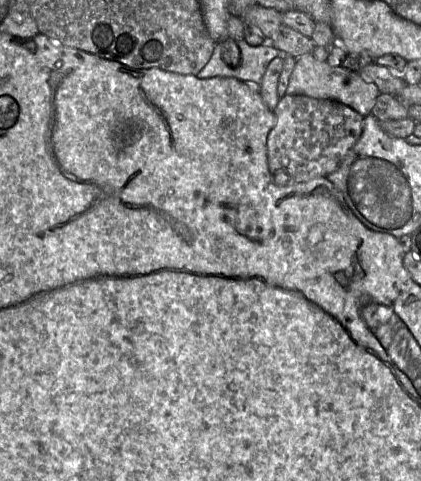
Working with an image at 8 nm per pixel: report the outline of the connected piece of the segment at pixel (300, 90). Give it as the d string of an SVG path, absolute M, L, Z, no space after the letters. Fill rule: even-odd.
M305 53L296 58L286 94L304 94L315 98L338 101L345 104L364 117L372 112L380 91L377 85L368 77L363 77L359 71L339 66L331 66L326 61L317 60L312 53Z

